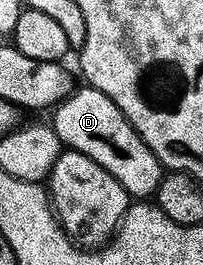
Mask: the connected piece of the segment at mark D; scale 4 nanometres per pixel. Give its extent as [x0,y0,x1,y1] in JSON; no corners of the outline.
[52,87,164,199]

